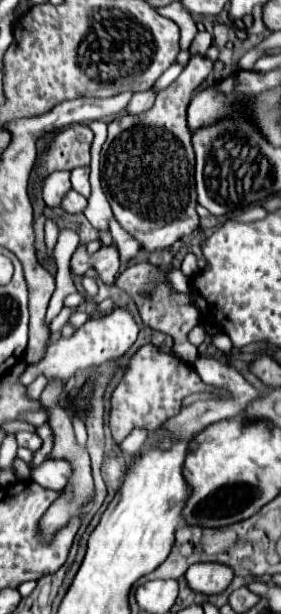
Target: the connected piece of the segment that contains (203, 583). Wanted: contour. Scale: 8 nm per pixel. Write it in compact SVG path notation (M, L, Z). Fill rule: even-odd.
M196 563L186 571L188 587L204 595L222 593L232 579L234 571L222 563Z

